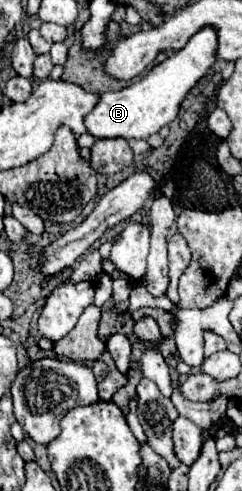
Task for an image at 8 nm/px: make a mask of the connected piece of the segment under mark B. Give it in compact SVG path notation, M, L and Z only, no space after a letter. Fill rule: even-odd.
M206 26L198 34L194 34L182 50L164 60L152 72L148 72L144 80L138 80L136 84L120 92L102 94L96 108L88 112L88 116L84 116L88 134L94 138L146 140L148 136L156 134L162 126L170 124L178 116L180 102L214 62L216 62L216 32Z

